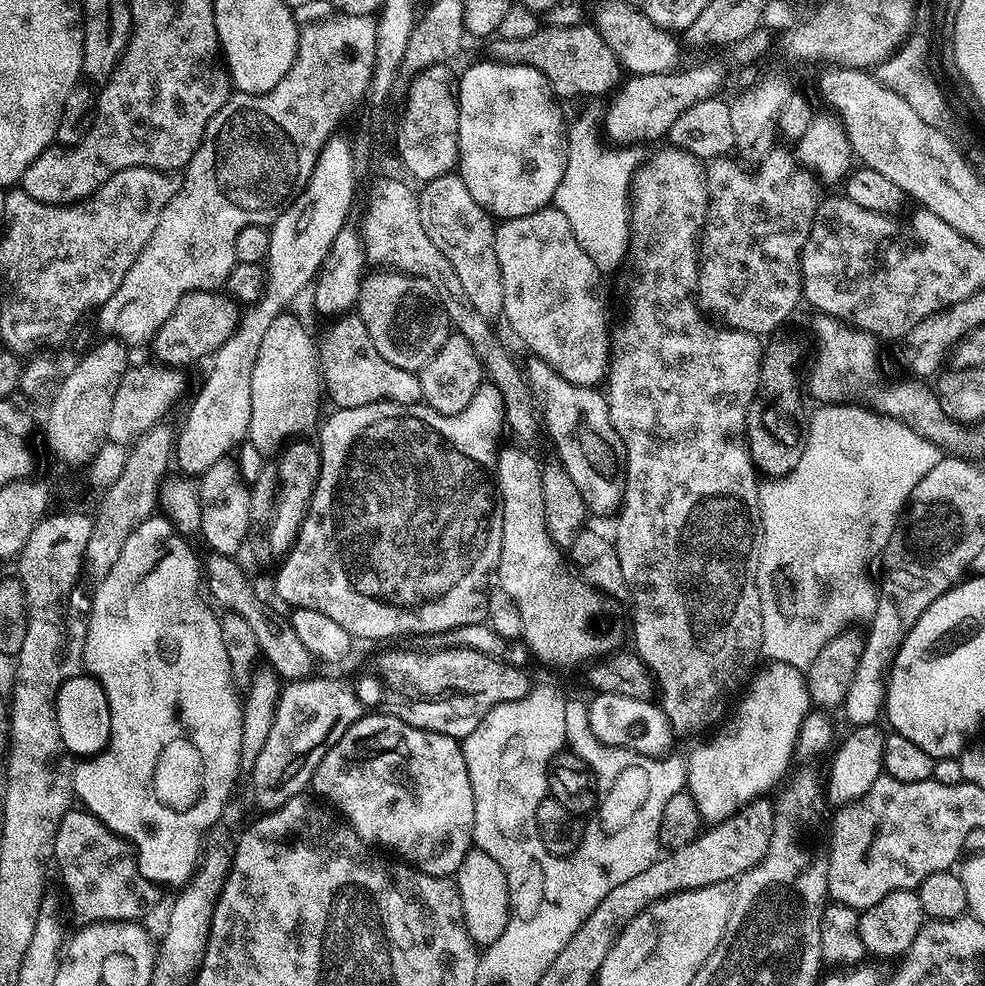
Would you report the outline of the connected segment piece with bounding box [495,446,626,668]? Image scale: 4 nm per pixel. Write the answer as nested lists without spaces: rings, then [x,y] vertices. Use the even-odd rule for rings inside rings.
[[[507,446],[499,449],[496,457],[496,486],[498,495],[500,497],[500,509],[502,510],[502,550],[500,551],[500,562],[496,566],[495,575],[500,576],[498,586],[502,590],[506,590],[506,594],[510,594],[510,598],[514,598],[514,602],[520,607],[522,614],[522,630],[524,635],[522,637],[523,643],[528,645],[529,653],[533,657],[536,656],[544,664],[549,664],[552,668],[576,668],[583,660],[587,662],[595,661],[597,658],[603,658],[619,649],[620,644],[624,640],[624,632],[626,636],[626,620],[620,616],[616,616],[620,612],[620,608],[613,597],[608,596],[599,588],[595,588],[593,584],[588,584],[579,574],[577,574],[570,567],[569,561],[566,559],[565,553],[559,548],[550,538],[550,534],[546,530],[546,514],[542,506],[542,478],[540,477],[540,469],[542,467],[541,461],[536,461],[534,457],[528,452],[523,452],[520,448],[507,448]]]

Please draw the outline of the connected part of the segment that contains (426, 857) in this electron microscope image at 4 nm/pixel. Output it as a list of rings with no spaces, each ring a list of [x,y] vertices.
[[[364,714],[353,723],[350,730],[346,730],[346,734],[342,734],[342,738],[338,738],[338,742],[334,742],[334,746],[330,746],[330,750],[326,750],[326,758],[322,758],[322,762],[318,762],[318,766],[312,775],[311,791],[321,801],[331,805],[343,817],[348,827],[355,830],[358,838],[364,840],[365,844],[379,846],[381,849],[389,848],[389,850],[384,849],[389,853],[397,852],[397,854],[392,854],[399,857],[401,861],[411,864],[413,868],[417,868],[420,872],[425,872],[431,876],[451,877],[458,870],[458,866],[462,866],[462,858],[466,858],[466,854],[474,844],[472,839],[472,831],[474,830],[474,790],[470,786],[470,774],[466,770],[461,741],[450,738],[446,734],[423,732],[421,728],[415,728],[406,722],[402,722],[394,714],[387,715],[368,716],[368,714]]]

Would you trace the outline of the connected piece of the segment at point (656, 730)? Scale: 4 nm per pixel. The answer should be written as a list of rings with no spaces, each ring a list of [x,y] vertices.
[[[601,692],[587,701],[590,730],[594,730],[594,738],[606,742],[610,746],[618,746],[626,750],[634,750],[643,756],[663,757],[674,741],[674,733],[666,718],[663,708],[652,700],[625,698],[622,694]]]

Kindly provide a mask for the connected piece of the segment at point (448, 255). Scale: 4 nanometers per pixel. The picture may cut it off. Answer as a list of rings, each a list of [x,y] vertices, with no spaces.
[[[459,174],[434,178],[423,185],[418,192],[418,214],[430,242],[442,250],[442,258],[454,266],[465,296],[476,305],[478,314],[489,322],[499,321],[502,316],[502,270],[498,266],[498,254],[494,250],[496,224],[493,217],[466,190]]]

